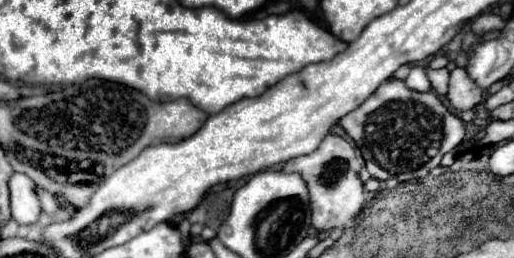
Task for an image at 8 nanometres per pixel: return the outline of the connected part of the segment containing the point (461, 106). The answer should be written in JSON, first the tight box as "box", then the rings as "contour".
{"box":[446,67,482,111],"contour":[[[456,67],[454,71],[450,71],[450,85],[448,85],[446,97],[454,109],[464,111],[464,109],[472,109],[480,103],[482,89],[468,77],[466,69]]]}

